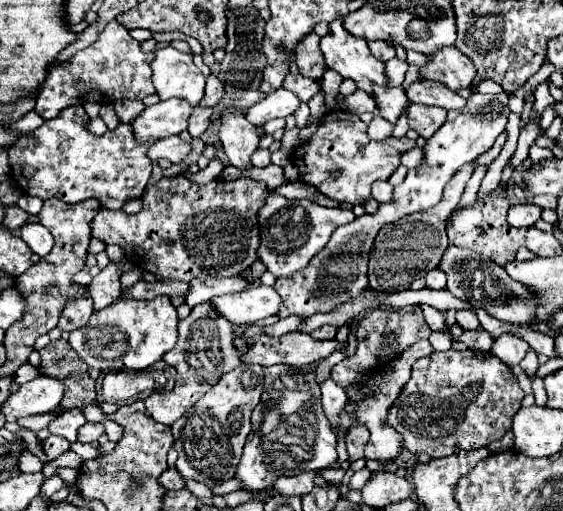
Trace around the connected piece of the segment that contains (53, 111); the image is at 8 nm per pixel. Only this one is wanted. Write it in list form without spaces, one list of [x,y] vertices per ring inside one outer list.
[[[112,20],[98,36],[94,44],[88,48],[76,52],[70,60],[58,64],[56,68],[50,68],[40,94],[36,98],[34,112],[40,114],[44,120],[52,120],[60,116],[64,108],[76,106],[76,104],[104,104],[112,96],[114,100],[144,100],[148,94],[154,94],[152,84],[152,52],[144,52],[140,48],[140,42],[134,40],[124,26],[120,26],[116,20]]]

